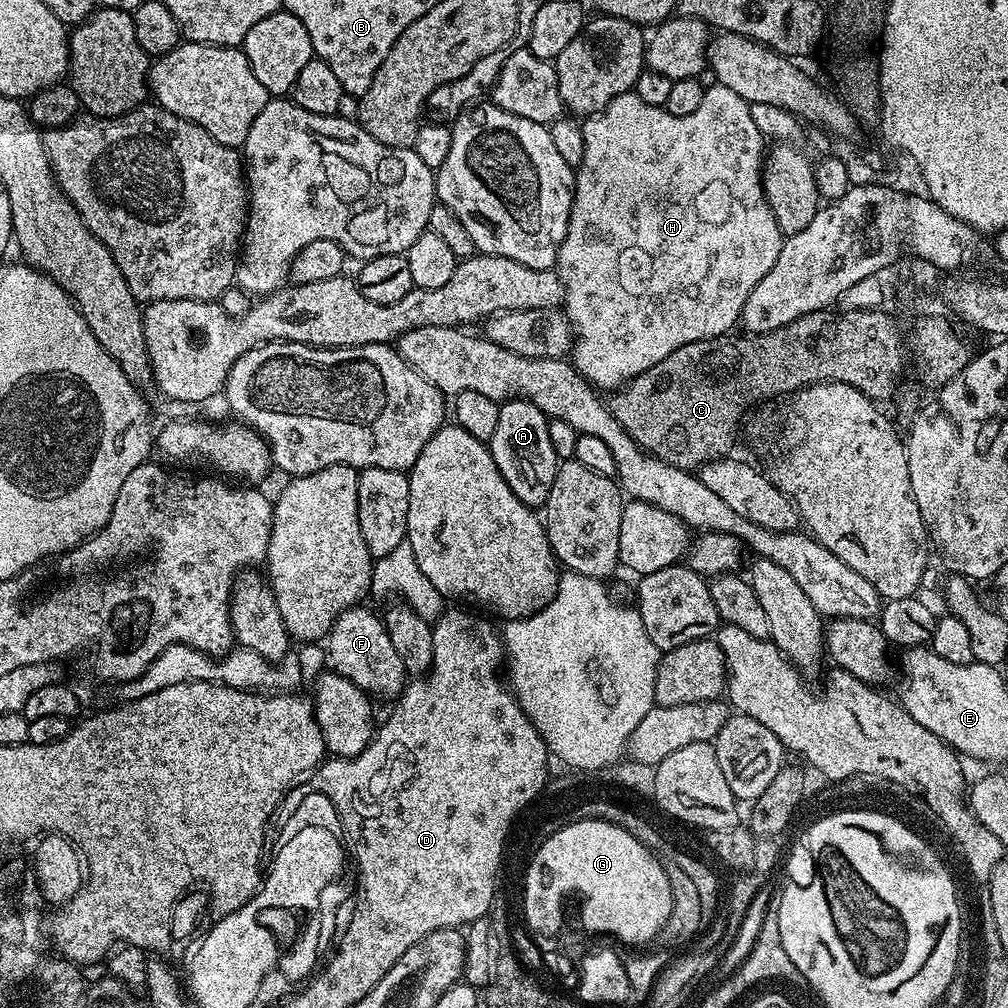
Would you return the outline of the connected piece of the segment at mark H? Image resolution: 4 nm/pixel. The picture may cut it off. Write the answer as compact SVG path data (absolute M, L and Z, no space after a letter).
M715 82L709 83L704 90L702 103L694 114L675 116L663 106L650 106L650 102L642 102L635 91L623 92L614 98L602 111L587 117L584 125L584 153L579 168L575 169L576 186L572 189L572 209L570 222L566 230L566 238L558 250L555 272L564 283L564 303L562 311L572 324L575 336L570 353L571 363L576 365L577 372L597 389L612 388L619 390L635 376L650 370L666 354L674 354L678 346L686 346L690 342L698 342L706 338L722 336L733 331L732 327L740 324L742 306L746 306L746 298L750 298L750 290L770 274L770 266L778 262L778 254L786 239L764 196L764 158L766 155L766 139L754 126L750 118L749 105L734 90Z

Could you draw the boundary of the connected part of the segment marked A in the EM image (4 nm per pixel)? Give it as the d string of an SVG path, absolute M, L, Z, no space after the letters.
M505 400L500 404L498 427L491 440L487 441L494 466L498 466L502 478L506 478L506 486L510 486L522 503L533 510L543 509L550 486L554 486L554 474L558 467L556 451L550 442L548 421L549 417L528 400Z

